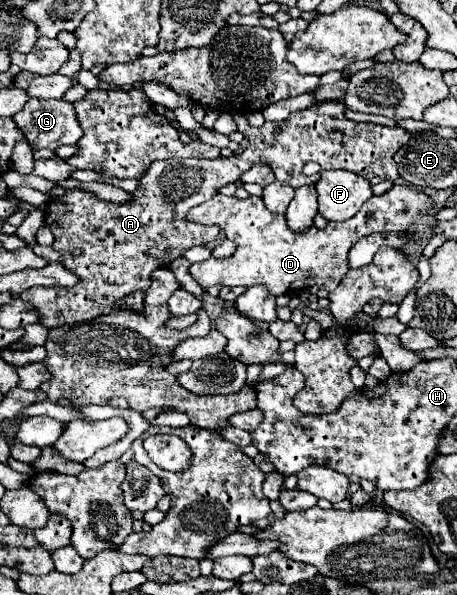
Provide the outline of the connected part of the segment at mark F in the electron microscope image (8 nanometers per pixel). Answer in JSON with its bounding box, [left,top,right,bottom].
[315,170,373,222]

